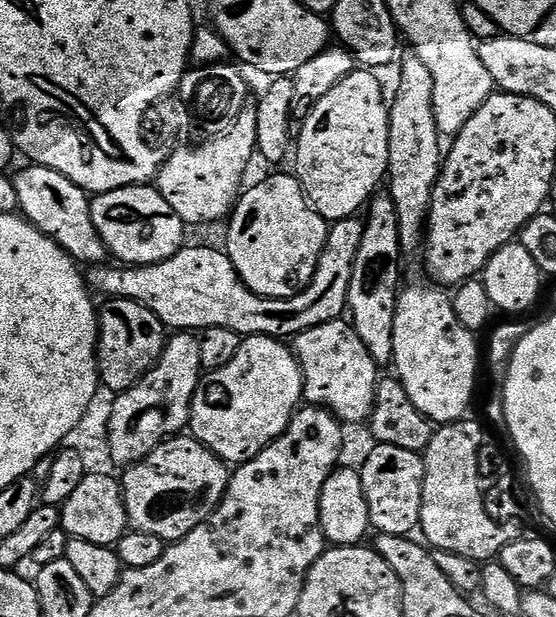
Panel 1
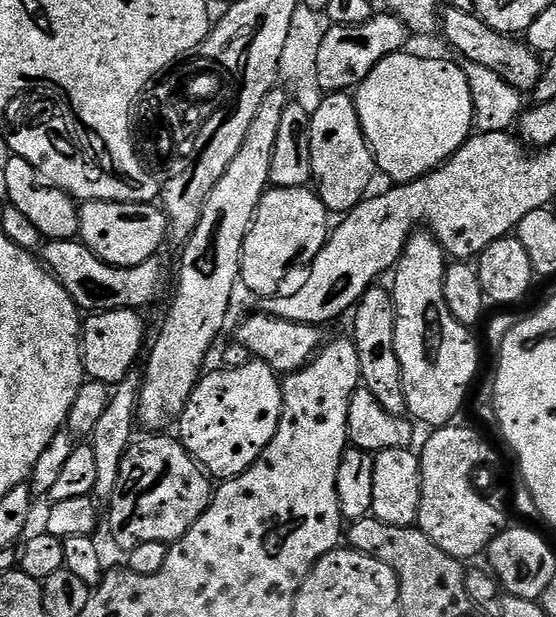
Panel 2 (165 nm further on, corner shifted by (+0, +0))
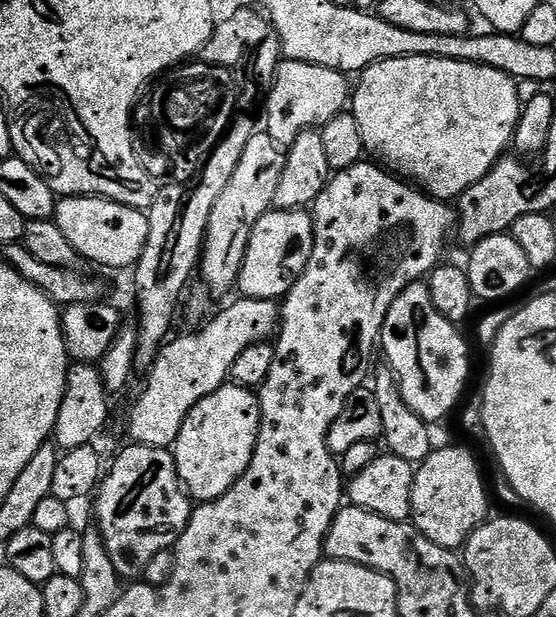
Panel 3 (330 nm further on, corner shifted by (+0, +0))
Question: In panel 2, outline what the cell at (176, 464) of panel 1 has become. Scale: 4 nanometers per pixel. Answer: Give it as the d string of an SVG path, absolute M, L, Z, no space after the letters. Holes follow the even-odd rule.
M148 434L145 440L137 439L126 450L118 474L116 489L106 508L106 528L112 531L116 544L123 550L142 546L142 542L162 542L171 545L181 540L198 522L198 518L208 509L214 491L213 481L207 472L196 463L196 459L186 451L179 439L168 437L168 434Z

